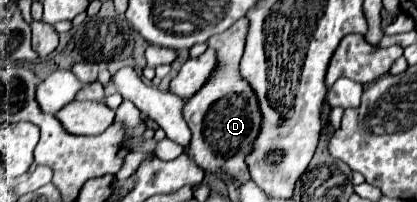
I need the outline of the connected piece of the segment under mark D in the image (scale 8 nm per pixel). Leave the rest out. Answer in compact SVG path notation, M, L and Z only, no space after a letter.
M243 16L225 32L211 36L207 40L207 46L217 52L215 72L211 72L209 82L205 82L199 92L195 92L189 100L185 100L183 106L183 116L191 130L191 140L183 148L183 152L205 174L213 174L217 178L229 176L235 186L241 186L251 180L245 160L253 150L257 132L261 130L261 108L257 104L257 94L239 72L247 30L249 30L249 18Z

